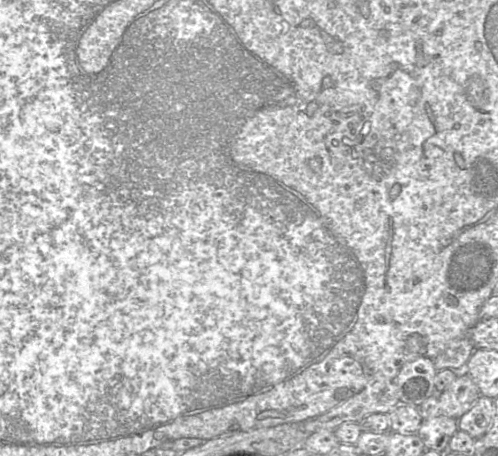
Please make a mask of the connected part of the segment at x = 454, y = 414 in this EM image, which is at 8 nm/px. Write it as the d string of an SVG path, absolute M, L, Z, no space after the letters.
M463 373L439 394L442 415L458 420L476 404L481 395L470 375Z

